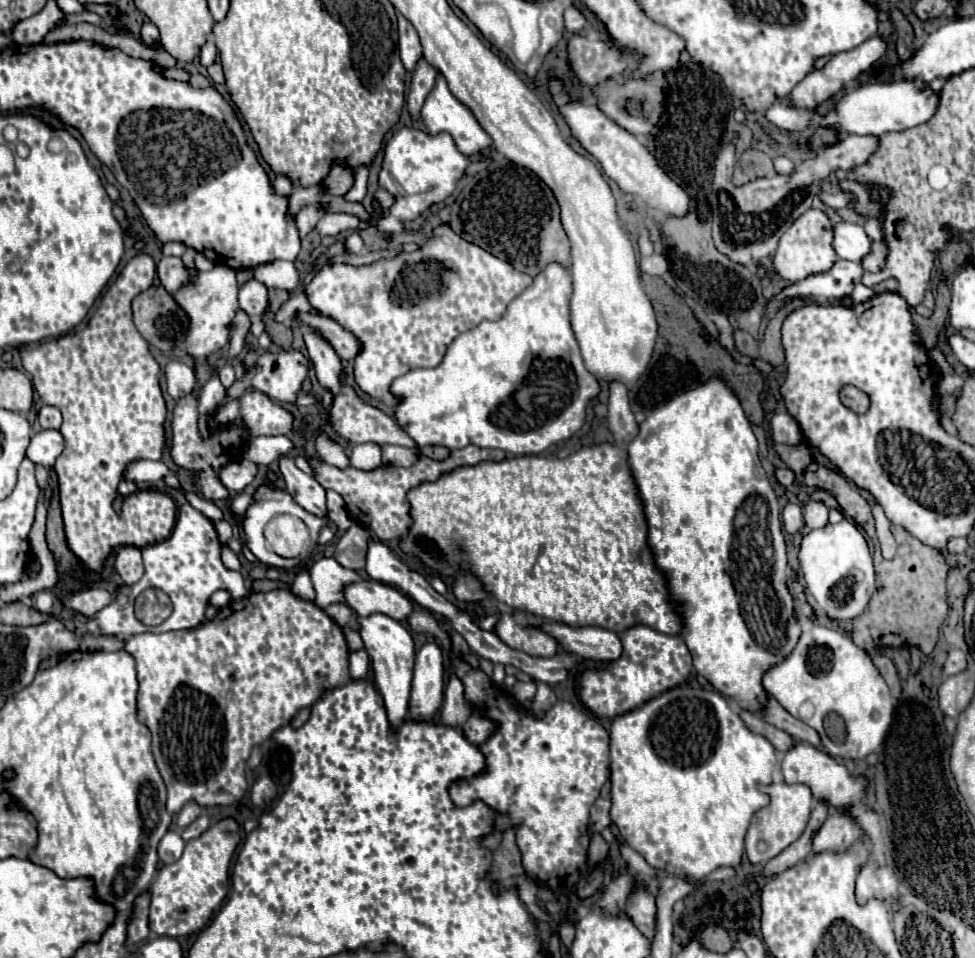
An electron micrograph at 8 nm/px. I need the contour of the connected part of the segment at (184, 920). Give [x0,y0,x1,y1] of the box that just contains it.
[150,819,240,935]

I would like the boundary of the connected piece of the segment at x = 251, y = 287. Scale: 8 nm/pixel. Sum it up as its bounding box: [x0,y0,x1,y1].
[238,279,268,317]

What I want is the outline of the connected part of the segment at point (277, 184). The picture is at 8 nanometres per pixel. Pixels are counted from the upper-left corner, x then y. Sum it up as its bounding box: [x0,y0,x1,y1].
[272,175,294,197]

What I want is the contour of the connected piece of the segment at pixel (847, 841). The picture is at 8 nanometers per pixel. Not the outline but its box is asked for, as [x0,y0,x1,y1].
[812,811,860,853]

